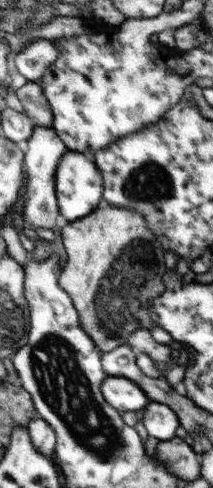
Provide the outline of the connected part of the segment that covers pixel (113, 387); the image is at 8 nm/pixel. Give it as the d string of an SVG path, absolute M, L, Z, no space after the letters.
M107 377L103 383L103 395L112 407L122 412L141 413L150 402L141 388L122 377Z

